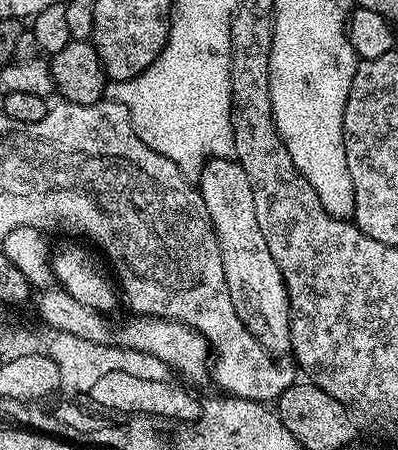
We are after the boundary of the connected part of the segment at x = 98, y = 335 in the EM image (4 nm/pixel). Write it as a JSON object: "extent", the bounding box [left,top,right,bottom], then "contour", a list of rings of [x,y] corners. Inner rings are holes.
{"extent":[37,287,212,383],"contour":[[[47,287],[37,294],[38,313],[42,316],[43,326],[68,331],[68,335],[76,335],[80,339],[88,339],[101,345],[121,345],[124,349],[135,349],[141,353],[151,353],[156,359],[168,363],[168,367],[183,378],[198,383],[202,376],[207,376],[208,366],[212,361],[212,350],[206,340],[190,325],[183,321],[169,321],[167,317],[147,317],[130,315],[122,326],[110,326],[107,318],[92,307],[84,307],[84,303],[72,299],[60,287]]]}

